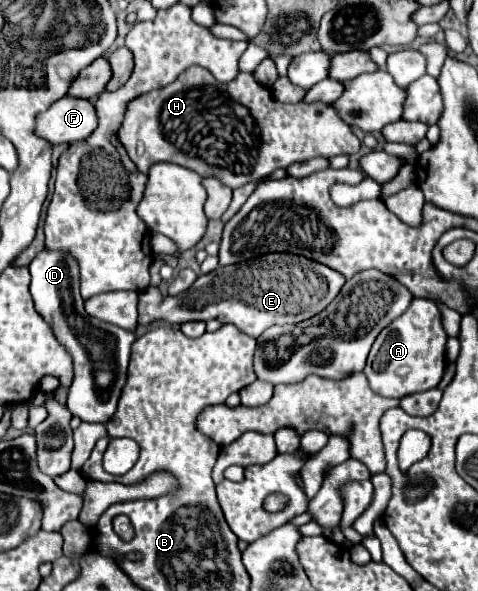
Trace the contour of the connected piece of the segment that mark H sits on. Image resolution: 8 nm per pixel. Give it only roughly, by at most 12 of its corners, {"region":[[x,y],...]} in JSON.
{"region":[[202,66],[132,100],[142,174],[230,188],[360,150],[332,104],[284,104]]}

